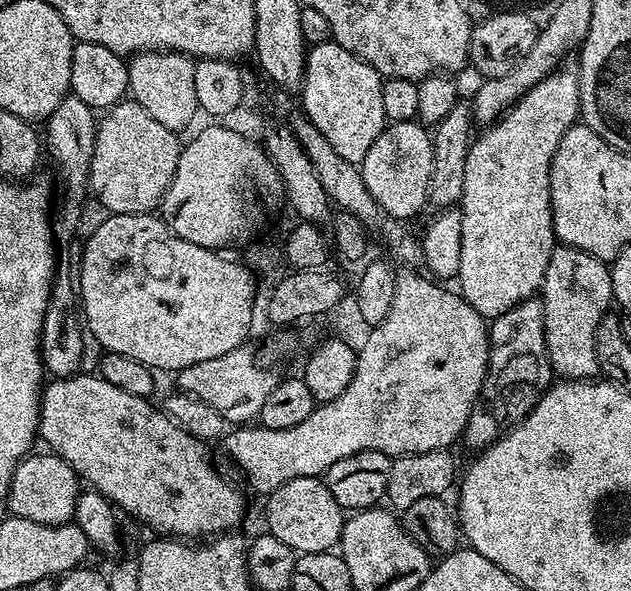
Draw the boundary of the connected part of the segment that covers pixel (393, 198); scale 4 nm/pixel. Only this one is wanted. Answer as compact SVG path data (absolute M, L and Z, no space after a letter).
M420 121L390 122L371 144L367 156L359 163L367 191L385 214L398 220L408 220L425 208L429 199L429 181L433 167L433 139Z

